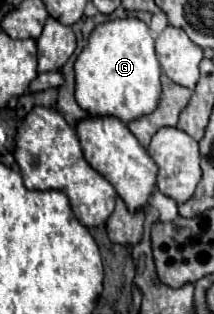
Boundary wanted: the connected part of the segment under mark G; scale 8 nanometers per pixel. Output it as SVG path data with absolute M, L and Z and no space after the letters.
M115 19L97 25L75 61L75 81L75 99L91 117L117 117L123 123L131 123L143 115L151 115L161 97L161 67L155 57L149 27L139 19Z

